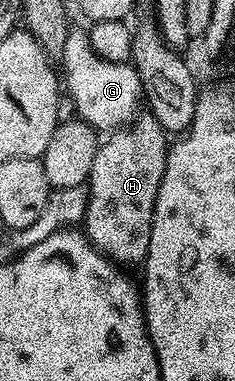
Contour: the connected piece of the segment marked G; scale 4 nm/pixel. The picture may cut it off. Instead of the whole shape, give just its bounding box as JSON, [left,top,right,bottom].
[61,28,145,132]

